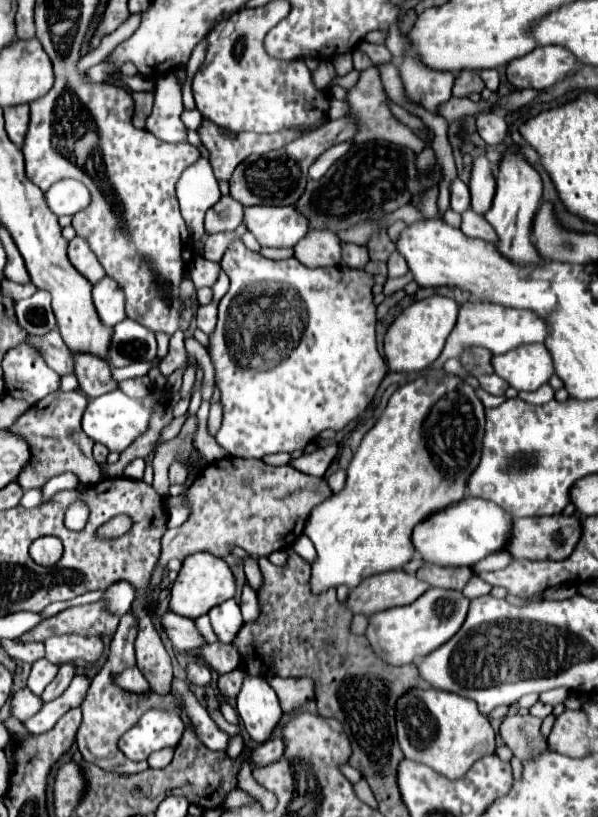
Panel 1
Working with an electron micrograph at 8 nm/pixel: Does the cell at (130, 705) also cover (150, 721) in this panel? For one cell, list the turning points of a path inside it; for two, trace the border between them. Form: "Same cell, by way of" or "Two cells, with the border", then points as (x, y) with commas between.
Two cells, with the border (123, 735), (138, 722), (138, 719), (146, 711), (154, 708), (164, 708), (166, 711), (173, 711), (177, 714)

